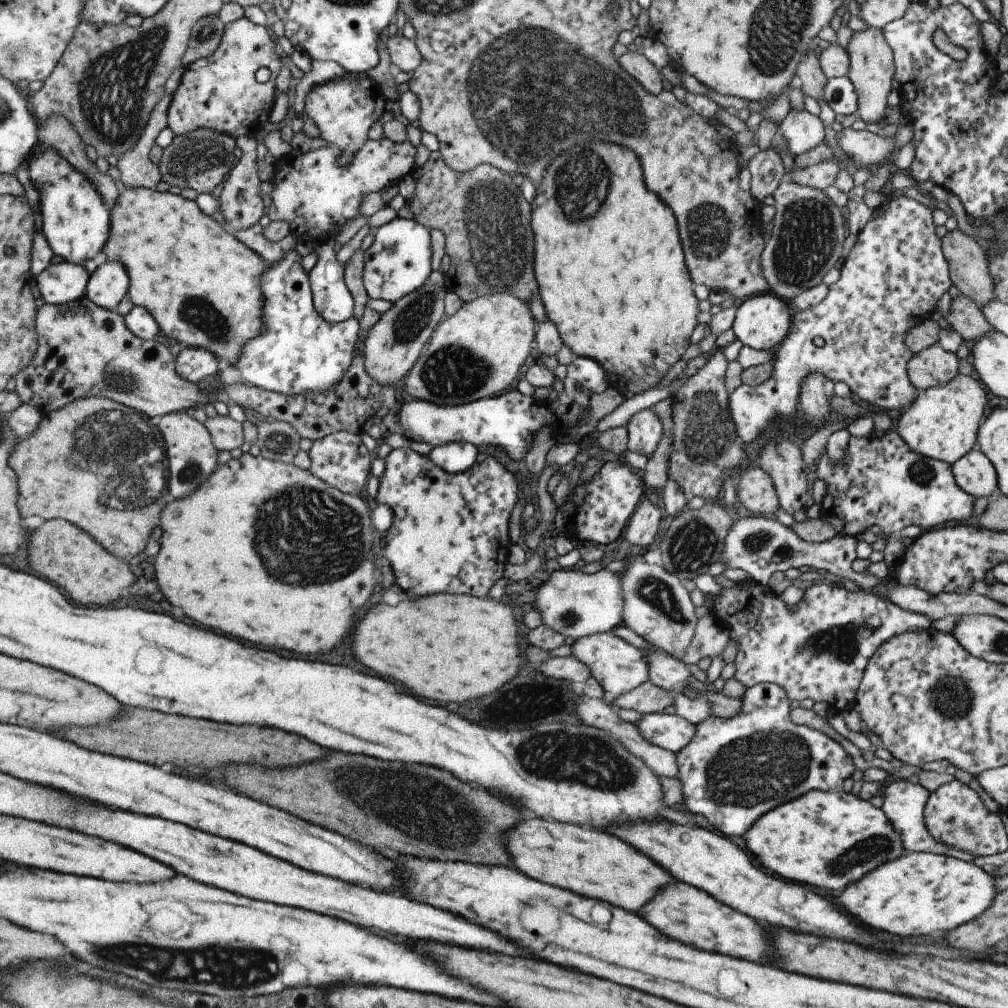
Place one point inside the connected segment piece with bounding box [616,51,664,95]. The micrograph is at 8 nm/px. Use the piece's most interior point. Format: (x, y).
(635, 64)

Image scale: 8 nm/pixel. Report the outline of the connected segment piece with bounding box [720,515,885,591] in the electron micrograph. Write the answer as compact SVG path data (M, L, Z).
M743 516L731 523L723 539L720 560L723 561L724 570L737 568L750 576L750 580L759 584L759 588L766 588L766 583L773 572L784 572L787 568L808 566L810 570L826 572L836 577L847 578L856 582L860 589L869 590L875 586L884 591L880 586L883 580L876 580L873 576L853 572L850 564L854 559L854 547L858 542L854 536L834 533L832 537L820 543L810 543L803 540L793 529L786 527L771 516Z

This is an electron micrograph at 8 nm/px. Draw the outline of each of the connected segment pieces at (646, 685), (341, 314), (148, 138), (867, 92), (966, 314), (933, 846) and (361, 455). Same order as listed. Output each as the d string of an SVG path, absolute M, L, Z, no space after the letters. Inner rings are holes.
M647 680L631 689L627 694L618 696L609 705L616 709L625 708L644 715L647 713L661 713L661 710L665 706L672 705L673 701L672 692L659 688Z
M334 240L315 243L316 263L308 272L315 312L328 323L342 323L353 314L354 302L344 283L343 267L335 259Z
M163 95L149 115L142 135L132 146L132 149L118 159L116 167L121 174L121 187L155 188L161 181L158 166L149 160L149 150L154 144L155 137L166 126L166 114L171 95Z
M865 27L862 31L852 31L846 44L848 69L846 77L852 84L857 95L856 114L863 122L882 124L888 110L887 93L891 90L890 82L894 73L893 53L882 31L877 27Z
M958 293L949 302L949 312L943 318L949 328L960 334L963 341L973 342L979 335L990 331L992 326L982 317L976 304L965 295Z
M908 780L903 782L890 781L886 783L884 791L881 792L882 805L880 809L894 830L899 834L901 846L904 848L905 853L921 851L931 854L944 854L945 851L951 849L944 844L938 843L934 838L931 838L927 829L924 827L924 816L922 812L929 793L917 782L909 782Z
M349 431L329 433L323 438L314 440L307 453L310 458L308 471L339 492L353 496L358 495L365 487L370 476L370 464L374 453L367 451L367 448L361 443L359 435Z

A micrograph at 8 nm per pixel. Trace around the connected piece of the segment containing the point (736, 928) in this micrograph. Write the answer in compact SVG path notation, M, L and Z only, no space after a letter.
M669 884L669 888L661 888L661 892L657 892L657 896L653 896L653 900L649 900L649 904L645 904L641 908L641 918L653 926L655 930L663 932L663 936L669 936L671 940L677 940L681 944L699 948L699 950L707 950L707 952L721 952L725 956L733 956L733 958L741 958L741 960L751 960L751 962L761 962L765 964L769 960L769 956L765 956L767 952L767 940L765 934L761 930L759 924L755 924L751 918L719 904L717 900L713 900L711 896L707 896L701 890L689 888L687 884Z

